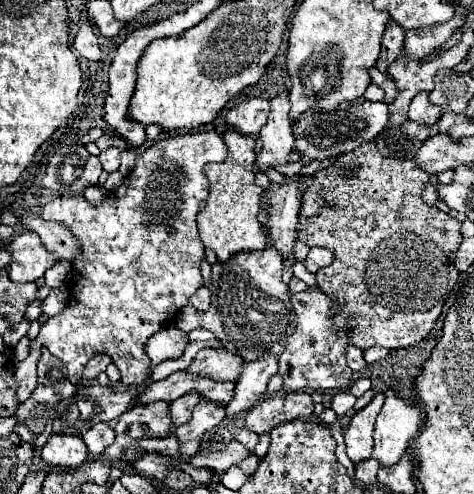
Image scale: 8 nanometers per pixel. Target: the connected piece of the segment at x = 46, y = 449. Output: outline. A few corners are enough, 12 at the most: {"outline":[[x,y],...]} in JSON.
{"outline":[[53,434],[41,450],[49,466],[79,468],[87,448],[79,436]]}

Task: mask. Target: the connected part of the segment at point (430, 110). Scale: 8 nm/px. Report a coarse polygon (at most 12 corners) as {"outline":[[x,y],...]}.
{"outline":[[427,92],[409,104],[409,120],[435,124],[441,108],[431,104]]}

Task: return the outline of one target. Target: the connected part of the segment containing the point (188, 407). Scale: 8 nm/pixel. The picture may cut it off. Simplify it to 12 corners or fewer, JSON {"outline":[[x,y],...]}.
{"outline":[[191,392],[171,402],[175,426],[191,418],[193,408],[205,400],[203,394]]}

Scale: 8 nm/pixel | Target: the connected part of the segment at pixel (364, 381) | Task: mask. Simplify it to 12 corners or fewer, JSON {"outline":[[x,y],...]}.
{"outline":[[357,378],[349,388],[355,398],[371,390],[369,378]]}

